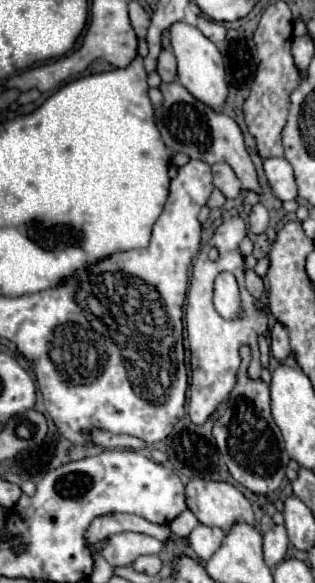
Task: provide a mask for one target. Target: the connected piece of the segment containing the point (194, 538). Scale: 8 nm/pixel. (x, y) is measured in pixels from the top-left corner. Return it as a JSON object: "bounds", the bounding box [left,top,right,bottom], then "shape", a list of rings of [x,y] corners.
{"bounds":[189,523,223,561],"shape":[[[199,523],[189,535],[189,543],[193,545],[193,549],[201,561],[207,561],[219,549],[221,539],[223,539],[223,529],[203,527],[203,523]]]}

